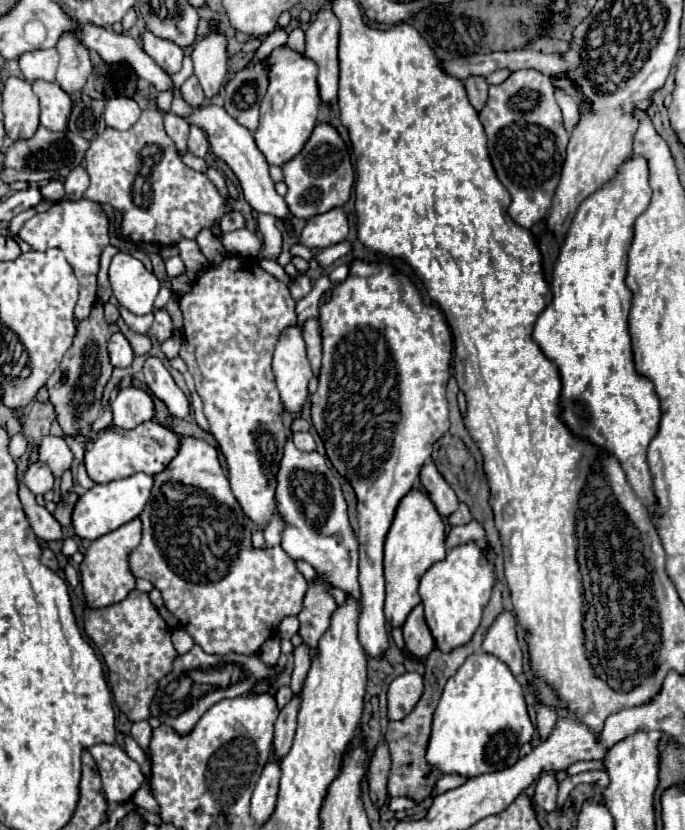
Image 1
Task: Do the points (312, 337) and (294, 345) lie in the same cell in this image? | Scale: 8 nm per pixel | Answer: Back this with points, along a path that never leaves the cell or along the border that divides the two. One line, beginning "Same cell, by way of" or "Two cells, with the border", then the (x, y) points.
Two cells, with the border (301, 326), (303, 341), (305, 341), (307, 359), (311, 364), (314, 376)

